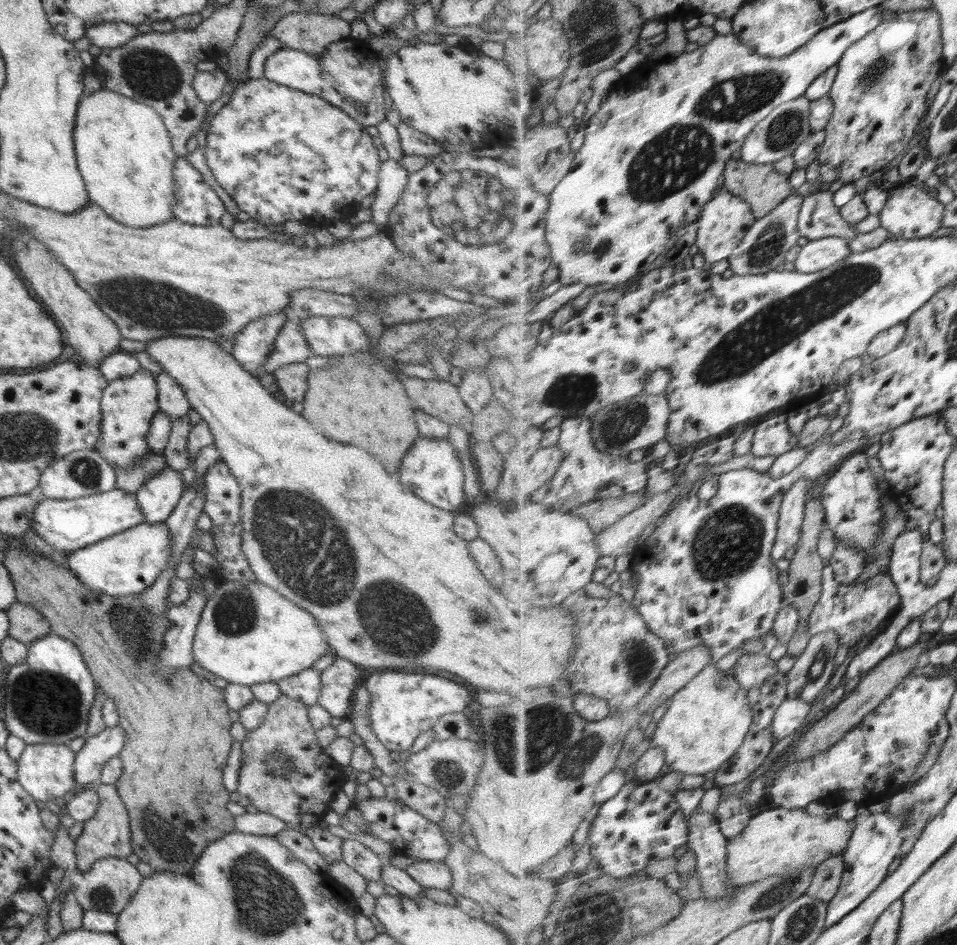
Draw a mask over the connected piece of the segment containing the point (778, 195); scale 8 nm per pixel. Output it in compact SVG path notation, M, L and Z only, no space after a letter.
M738 156L729 162L724 189L745 198L753 205L757 218L761 219L795 191L790 176L777 173L774 163L754 165Z

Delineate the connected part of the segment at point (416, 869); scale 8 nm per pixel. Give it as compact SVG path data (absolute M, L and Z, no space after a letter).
M415 861L405 871L426 888L448 890L453 884L453 872L444 861Z

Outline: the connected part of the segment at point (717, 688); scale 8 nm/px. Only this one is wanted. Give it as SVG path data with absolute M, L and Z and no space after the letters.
M710 666L670 699L670 709L652 732L653 744L667 752L667 764L683 774L719 770L738 754L754 725L749 691L730 671Z

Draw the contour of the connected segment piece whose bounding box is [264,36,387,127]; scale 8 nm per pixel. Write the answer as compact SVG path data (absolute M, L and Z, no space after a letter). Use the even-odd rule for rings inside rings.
M348 36L328 44L319 59L301 50L286 47L278 49L266 59L264 77L272 82L326 100L364 127L376 127L378 122L387 120L387 110L384 105L385 88L381 78L379 59L379 53L370 48L367 40ZM356 103L366 107L366 114L356 110L354 106Z

